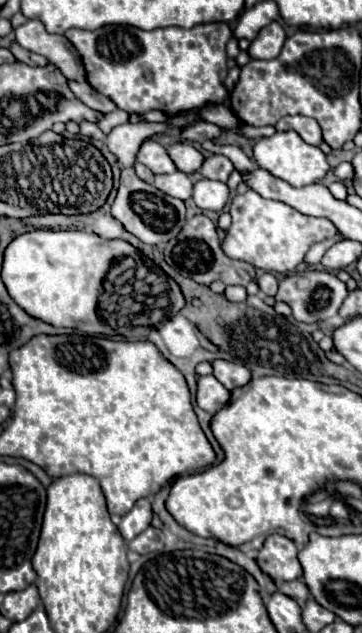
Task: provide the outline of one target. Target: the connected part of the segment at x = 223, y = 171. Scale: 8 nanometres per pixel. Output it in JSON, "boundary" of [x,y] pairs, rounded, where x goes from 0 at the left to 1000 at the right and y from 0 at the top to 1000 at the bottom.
{"boundary":[[[583,243],[566,250],[561,262],[555,262],[555,275],[577,284],[605,284],[605,288],[627,288],[633,275],[644,272],[644,259],[633,250],[605,246],[605,243]]]}

